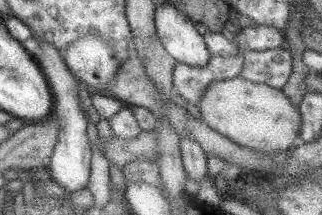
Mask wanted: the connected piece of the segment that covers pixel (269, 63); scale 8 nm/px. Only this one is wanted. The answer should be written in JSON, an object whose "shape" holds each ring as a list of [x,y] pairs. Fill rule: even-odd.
{"shape":[[[283,47],[245,51],[240,77],[282,90],[282,86],[290,76],[291,68],[290,51],[286,51]]]}

